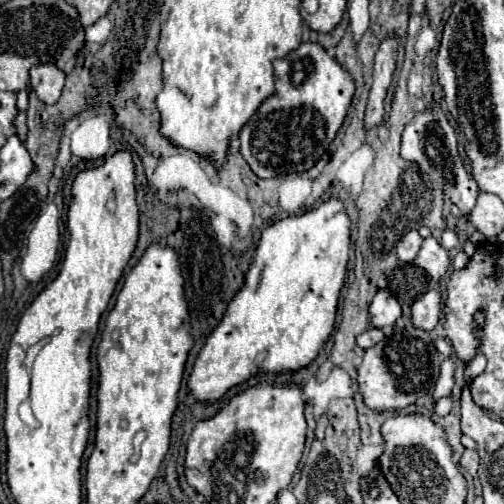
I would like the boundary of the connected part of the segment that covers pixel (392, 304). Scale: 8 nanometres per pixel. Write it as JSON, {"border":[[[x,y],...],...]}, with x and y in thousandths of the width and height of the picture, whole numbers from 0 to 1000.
{"border":[[[750,575],[738,603],[734,603],[734,639],[742,651],[766,651],[782,647],[782,639],[798,627],[794,599],[770,579]]]}

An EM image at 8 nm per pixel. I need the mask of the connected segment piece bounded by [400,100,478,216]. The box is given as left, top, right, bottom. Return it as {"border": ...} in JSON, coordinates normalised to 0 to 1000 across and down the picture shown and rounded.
{"border":[[[861,198],[861,206],[857,206],[853,222],[833,222],[833,226],[806,250],[806,258],[802,258],[802,266],[798,266],[798,294],[794,294],[794,306],[798,306],[798,313],[806,313],[806,317],[829,321],[833,333],[837,333],[837,341],[853,353],[853,361],[857,361],[857,353],[861,353],[861,373],[877,373],[881,381],[893,381],[893,397],[913,413],[913,421],[917,421],[921,429],[929,429],[929,425],[937,421],[937,413],[940,413],[940,405],[944,405],[944,389],[948,389],[948,369],[944,369],[944,361],[937,357],[937,349],[929,345],[929,337],[925,337],[921,313],[917,313],[913,298],[909,298],[909,270],[905,270],[901,254],[889,246],[889,234],[877,226],[877,218],[873,218],[873,210],[865,206],[865,198]]]}

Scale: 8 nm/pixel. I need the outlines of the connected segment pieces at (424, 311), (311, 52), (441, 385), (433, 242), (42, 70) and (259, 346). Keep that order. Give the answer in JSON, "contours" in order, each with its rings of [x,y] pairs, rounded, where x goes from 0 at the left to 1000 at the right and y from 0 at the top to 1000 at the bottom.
{"contours":[[[[849,579],[837,591],[829,591],[817,607],[817,639],[825,651],[857,655],[877,623],[877,579]]],[[[599,83],[567,115],[544,119],[544,155],[544,187],[476,258],[476,302],[512,353],[619,333],[679,250],[706,179],[702,155],[631,83]]],[[[893,706],[881,710],[881,718],[877,718],[873,728],[869,754],[865,754],[859,770],[859,794],[871,794],[895,782],[897,770],[901,770],[901,734],[905,734],[901,714]]],[[[853,468],[841,476],[821,520],[825,528],[841,532],[861,556],[873,556],[889,536],[893,512],[889,512],[889,500],[877,492],[877,484],[861,468]]],[[[79,127],[63,131],[60,151],[63,151],[60,167],[75,187],[75,194],[91,206],[111,206],[127,179],[127,159],[131,159],[127,139],[119,139],[111,127]]],[[[655,393],[615,421],[548,437],[524,452],[480,571],[456,595],[440,639],[413,667],[385,718],[373,770],[389,794],[425,798],[508,738],[591,734],[631,706],[667,639],[671,587],[694,512],[694,456],[698,440],[675,393]]]]}

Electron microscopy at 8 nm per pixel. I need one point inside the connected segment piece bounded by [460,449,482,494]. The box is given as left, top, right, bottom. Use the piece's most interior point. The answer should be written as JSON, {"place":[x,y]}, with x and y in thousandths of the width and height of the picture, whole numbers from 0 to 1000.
{"place":[933,911]}

